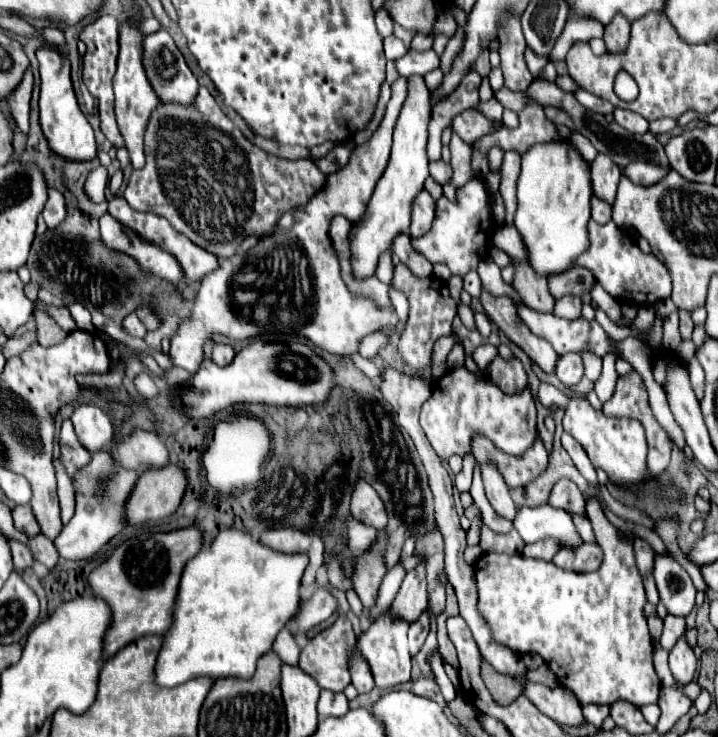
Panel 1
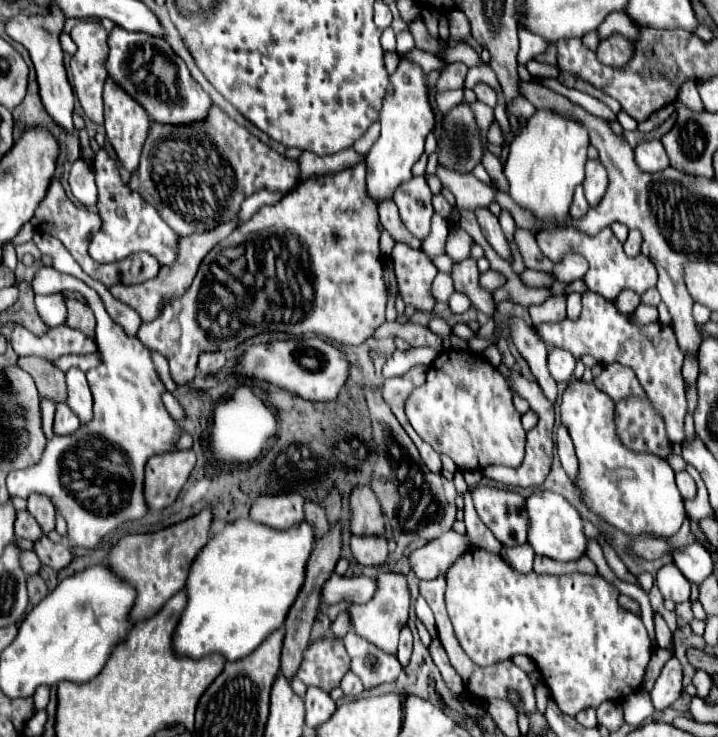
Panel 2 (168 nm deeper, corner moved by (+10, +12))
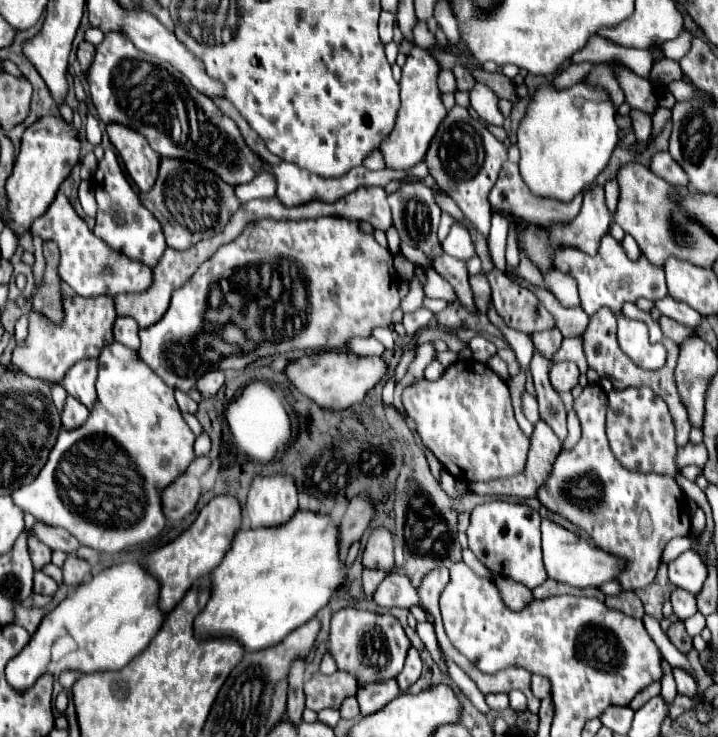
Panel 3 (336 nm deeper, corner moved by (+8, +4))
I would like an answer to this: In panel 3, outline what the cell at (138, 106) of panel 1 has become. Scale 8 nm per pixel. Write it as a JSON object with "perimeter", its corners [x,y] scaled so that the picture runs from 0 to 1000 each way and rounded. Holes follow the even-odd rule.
{"perimeter":[[[150,168],[148,176],[153,193],[170,212],[187,250],[195,255],[195,261],[209,261],[220,242],[223,212],[209,201],[201,185],[192,185],[192,179],[181,174],[170,174],[167,168]]]}

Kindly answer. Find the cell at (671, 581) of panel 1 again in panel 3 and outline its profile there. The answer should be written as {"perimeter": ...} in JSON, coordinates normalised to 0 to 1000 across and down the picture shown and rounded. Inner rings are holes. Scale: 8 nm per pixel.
{"perimeter":[[[942,798],[942,801],[936,803],[936,811],[933,811],[933,817],[936,817],[939,833],[942,833],[947,841],[955,841],[955,839],[961,839],[961,836],[967,836],[967,833],[972,830],[967,806],[961,806],[961,803],[955,803],[955,801],[947,801],[947,798]]]}

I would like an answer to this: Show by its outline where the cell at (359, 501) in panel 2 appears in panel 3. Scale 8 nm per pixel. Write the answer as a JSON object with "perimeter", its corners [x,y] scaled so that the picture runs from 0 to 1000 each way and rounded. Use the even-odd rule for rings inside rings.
{"perimeter":[[[524,716],[515,730],[513,738],[507,744],[507,754],[504,754],[504,765],[507,771],[529,771],[535,776],[546,776],[549,768],[549,744],[546,744],[546,725],[535,716]]]}

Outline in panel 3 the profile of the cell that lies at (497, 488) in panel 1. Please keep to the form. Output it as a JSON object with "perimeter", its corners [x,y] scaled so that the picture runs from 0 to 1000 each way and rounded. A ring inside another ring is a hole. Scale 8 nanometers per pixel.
{"perimeter":[[[696,678],[669,684],[657,692],[649,725],[652,744],[680,773],[691,773],[702,784],[724,790],[738,801],[744,801],[763,784],[755,765],[752,697],[741,692],[735,684],[713,684]]]}

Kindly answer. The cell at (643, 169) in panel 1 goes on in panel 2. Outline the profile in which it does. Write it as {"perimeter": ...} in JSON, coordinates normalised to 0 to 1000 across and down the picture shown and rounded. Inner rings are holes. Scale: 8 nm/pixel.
{"perimeter":[[[919,190],[891,193],[883,201],[883,217],[886,217],[886,225],[897,233],[914,233],[914,231],[930,225],[930,212],[928,212]]]}

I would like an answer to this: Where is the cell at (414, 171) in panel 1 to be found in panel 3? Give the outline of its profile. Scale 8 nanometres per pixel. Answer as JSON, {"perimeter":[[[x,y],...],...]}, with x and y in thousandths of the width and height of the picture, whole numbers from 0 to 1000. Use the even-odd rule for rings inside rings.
{"perimeter":[[[577,62],[568,73],[568,81],[560,92],[560,109],[557,109],[557,149],[552,157],[549,176],[543,185],[532,193],[532,212],[538,217],[538,225],[546,231],[568,231],[588,220],[593,201],[607,182],[613,166],[621,157],[621,147],[616,141],[616,125],[610,122],[610,98],[613,98],[610,81],[591,65]]]}

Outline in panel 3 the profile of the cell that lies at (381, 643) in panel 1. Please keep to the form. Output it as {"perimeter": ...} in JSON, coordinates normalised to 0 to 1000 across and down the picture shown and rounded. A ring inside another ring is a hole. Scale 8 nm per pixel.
{"perimeter":[[[540,923],[538,928],[513,928],[510,934],[501,934],[496,942],[501,969],[504,972],[521,969],[524,963],[535,961],[543,950],[549,950],[554,942],[557,939],[554,939],[552,923]]]}

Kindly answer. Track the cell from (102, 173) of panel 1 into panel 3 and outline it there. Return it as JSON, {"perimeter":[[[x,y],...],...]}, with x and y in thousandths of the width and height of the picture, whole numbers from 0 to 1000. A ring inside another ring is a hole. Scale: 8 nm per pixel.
{"perimeter":[[[114,247],[109,255],[109,271],[123,293],[134,293],[134,271],[131,271],[131,258],[125,247]]]}

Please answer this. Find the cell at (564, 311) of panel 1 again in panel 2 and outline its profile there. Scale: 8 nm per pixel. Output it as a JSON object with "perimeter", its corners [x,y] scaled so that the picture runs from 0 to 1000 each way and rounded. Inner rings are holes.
{"perimeter":[[[774,399],[774,402],[766,402],[755,412],[738,415],[738,429],[741,429],[741,440],[786,434],[788,431],[788,399]]]}

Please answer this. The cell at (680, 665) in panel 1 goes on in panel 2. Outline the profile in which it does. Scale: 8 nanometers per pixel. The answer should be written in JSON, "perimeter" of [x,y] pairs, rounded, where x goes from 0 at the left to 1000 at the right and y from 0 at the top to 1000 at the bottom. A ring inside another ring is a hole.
{"perimeter":[[[936,890],[925,901],[925,906],[905,939],[911,961],[922,963],[922,961],[936,958],[936,953],[947,944],[947,936],[950,936],[950,904],[947,904],[944,893]]]}

